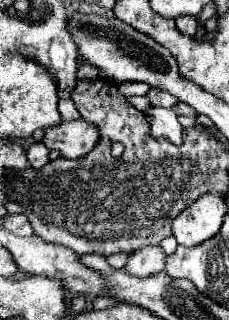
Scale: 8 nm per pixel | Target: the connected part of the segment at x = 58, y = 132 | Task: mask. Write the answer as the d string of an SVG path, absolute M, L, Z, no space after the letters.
M75 119L75 121L63 121L59 125L53 125L51 129L45 129L43 145L47 149L57 149L67 159L79 159L85 153L89 153L99 141L99 131L95 125Z

